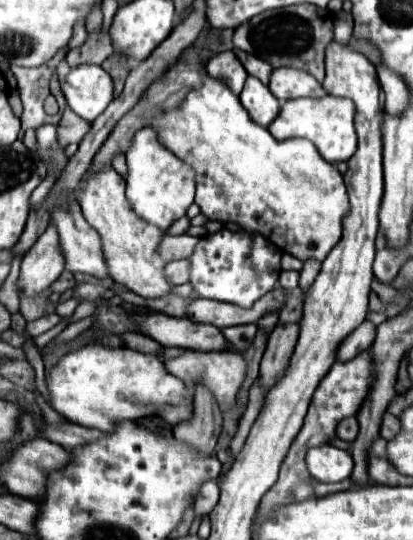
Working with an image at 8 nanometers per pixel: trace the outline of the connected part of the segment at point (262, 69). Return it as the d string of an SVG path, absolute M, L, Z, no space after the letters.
M233 49L233 51L235 51L237 59L243 63L245 71L247 71L249 75L257 77L257 79L259 79L261 83L265 83L265 85L269 83L269 77L271 77L271 71L273 71L273 67L271 67L269 63L265 63L263 59L257 59L257 57L241 51L241 49Z

